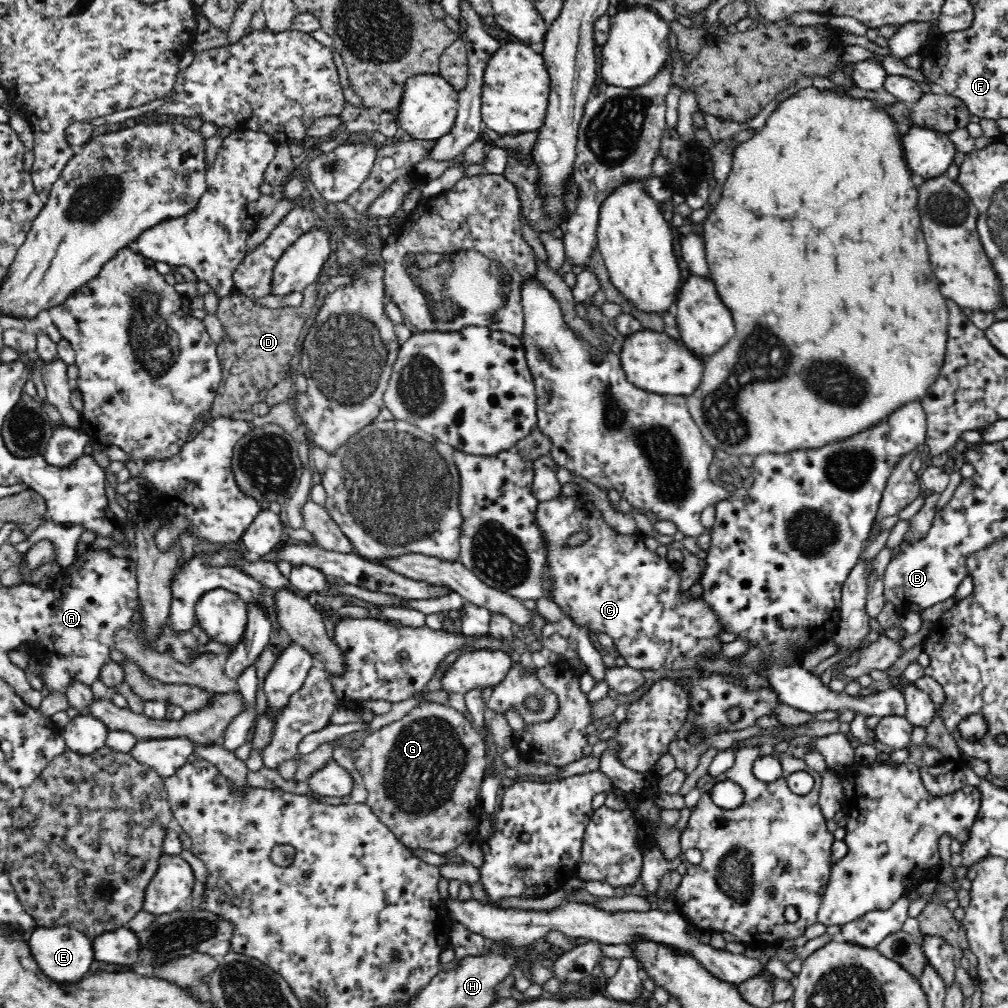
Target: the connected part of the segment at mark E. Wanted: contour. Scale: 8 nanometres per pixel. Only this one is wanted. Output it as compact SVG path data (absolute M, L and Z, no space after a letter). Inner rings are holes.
M62 925L54 928L37 927L28 935L28 943L39 970L52 980L82 980L95 961L93 942L78 929Z

